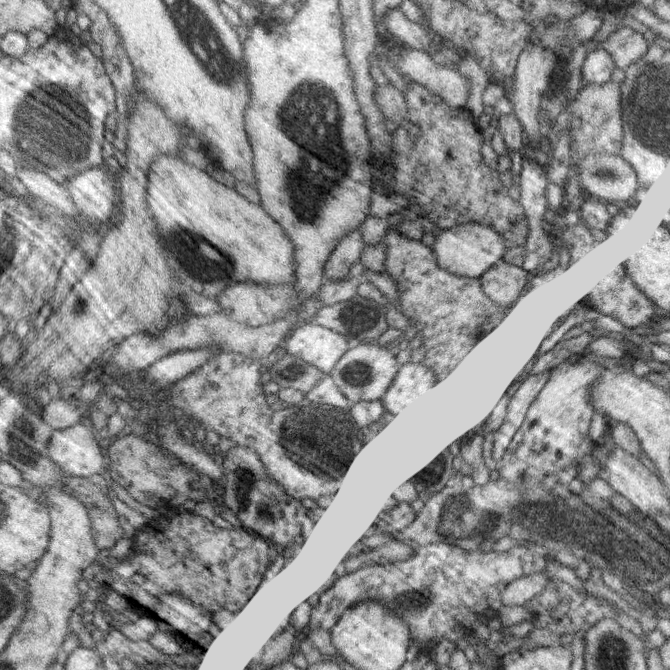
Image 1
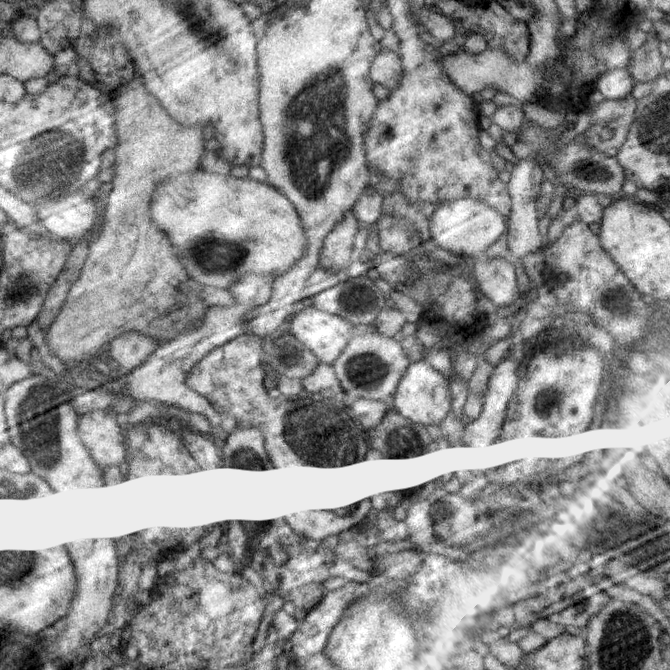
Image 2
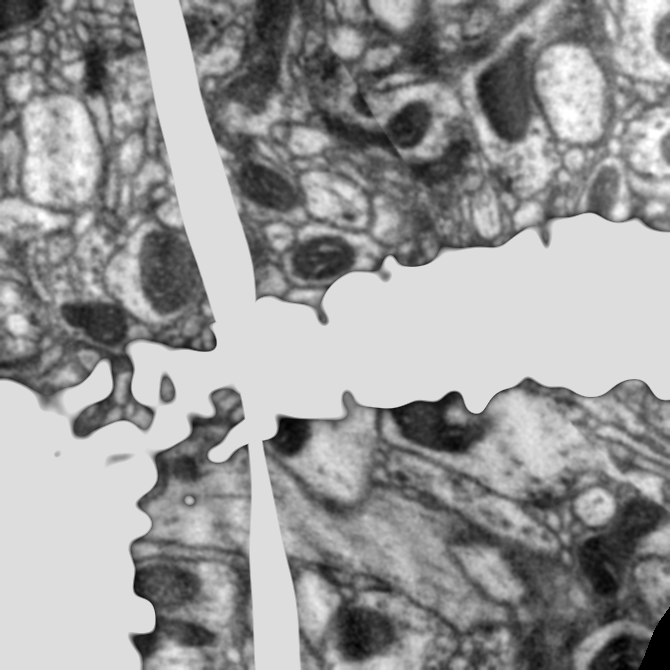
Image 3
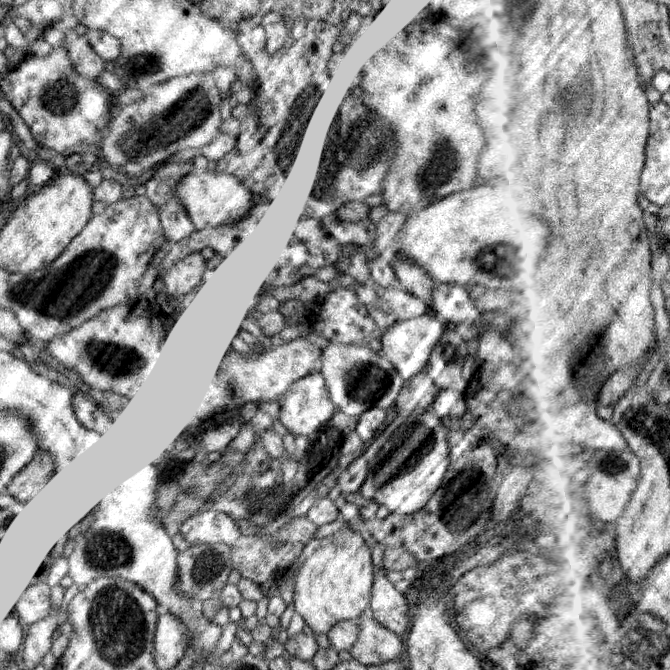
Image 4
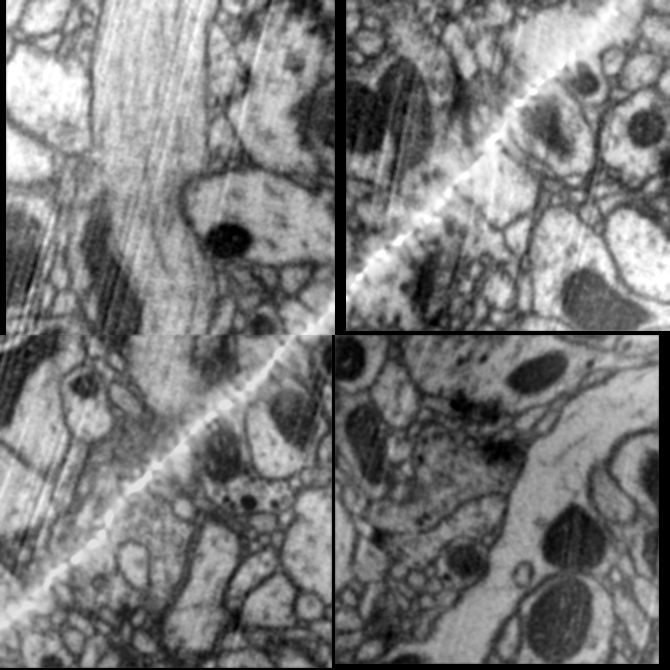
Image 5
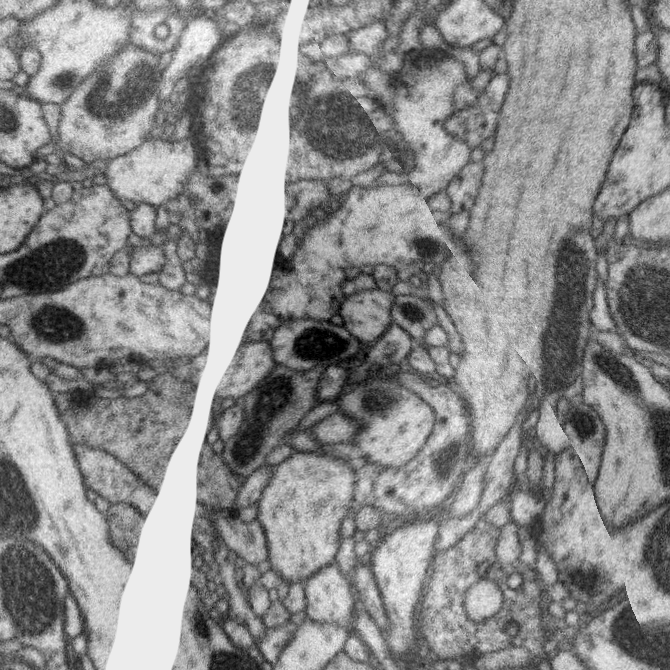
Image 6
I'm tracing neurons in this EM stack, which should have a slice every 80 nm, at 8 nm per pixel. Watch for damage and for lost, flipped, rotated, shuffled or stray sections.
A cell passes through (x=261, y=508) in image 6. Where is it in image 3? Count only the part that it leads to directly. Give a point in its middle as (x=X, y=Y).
(x=62, y=154)

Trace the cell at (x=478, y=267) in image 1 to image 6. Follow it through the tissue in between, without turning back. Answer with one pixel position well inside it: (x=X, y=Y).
(x=152, y=175)

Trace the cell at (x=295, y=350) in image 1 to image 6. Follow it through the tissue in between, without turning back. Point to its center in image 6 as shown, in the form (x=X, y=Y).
(x=366, y=313)

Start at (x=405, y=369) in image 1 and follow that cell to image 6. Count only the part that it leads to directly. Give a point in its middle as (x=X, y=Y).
(x=234, y=375)

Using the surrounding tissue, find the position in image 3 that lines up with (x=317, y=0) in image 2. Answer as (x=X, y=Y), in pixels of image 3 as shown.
(x=580, y=468)

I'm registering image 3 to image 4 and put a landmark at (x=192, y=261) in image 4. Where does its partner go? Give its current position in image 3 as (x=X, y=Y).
(x=491, y=222)

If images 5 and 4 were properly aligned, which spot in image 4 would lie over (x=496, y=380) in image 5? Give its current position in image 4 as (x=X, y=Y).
(x=143, y=360)

